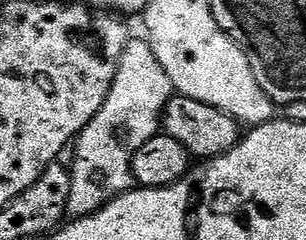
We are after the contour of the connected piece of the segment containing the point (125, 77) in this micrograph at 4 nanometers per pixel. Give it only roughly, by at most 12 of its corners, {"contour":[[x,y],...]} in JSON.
{"contour":[[131,38],[106,103],[76,139],[67,214],[133,188],[131,159],[174,96]]}

